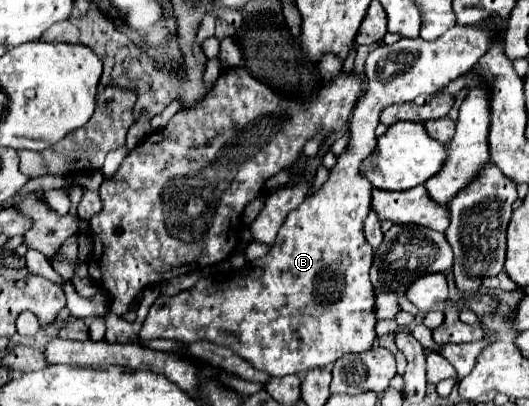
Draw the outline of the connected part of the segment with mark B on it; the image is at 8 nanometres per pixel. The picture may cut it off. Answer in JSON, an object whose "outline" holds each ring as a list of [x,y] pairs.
{"outline":[[[500,17],[490,19],[492,21],[484,21],[480,25],[454,25],[436,41],[424,41],[420,37],[400,39],[394,45],[384,45],[370,51],[366,59],[366,75],[370,85],[354,107],[354,115],[350,121],[350,143],[346,151],[338,157],[338,165],[330,171],[328,181],[312,197],[306,197],[304,203],[286,217],[266,257],[248,263],[232,275],[226,275],[226,279],[206,283],[206,277],[202,277],[192,289],[180,291],[172,297],[158,297],[142,323],[140,341],[144,343],[152,339],[176,339],[180,343],[218,343],[234,351],[238,357],[246,359],[252,367],[270,373],[272,377],[284,377],[316,367],[326,367],[346,353],[362,353],[372,349],[376,339],[372,283],[368,281],[368,269],[372,265],[372,247],[362,231],[362,223],[370,211],[372,185],[358,173],[358,167],[376,147],[374,131],[378,125],[378,115],[386,105],[408,103],[414,101],[418,95],[438,93],[458,75],[470,71],[478,63],[478,59],[488,53],[494,39],[498,39],[500,33],[506,31],[506,23]]]}

